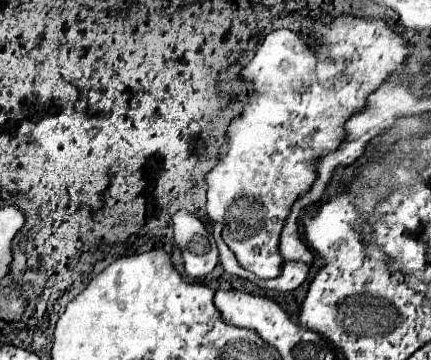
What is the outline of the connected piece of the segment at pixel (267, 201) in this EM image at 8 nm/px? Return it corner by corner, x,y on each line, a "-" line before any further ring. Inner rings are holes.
353,16
345,18
347,20
337,18
333,22
335,28
323,26
321,22
317,24
315,36
319,38
319,47
314,51
307,48
307,44
291,30
275,30
265,36
265,42
257,50
255,58
241,72
243,78
255,84
255,92
245,104
243,114
237,116
229,126
227,156
221,160
219,168
213,168
207,174
207,216
213,222
223,224
223,240
233,250
239,266
257,274
259,278
275,278
279,274
279,268
283,264
277,248
279,234
285,218
289,216
291,204
297,200
299,194
309,190
309,186
317,178
313,170
313,158
327,154
341,142
345,120
355,110
361,110
365,106
367,94
375,92
386,83
389,72
401,66
407,56
407,42
401,40
385,22
361,20

